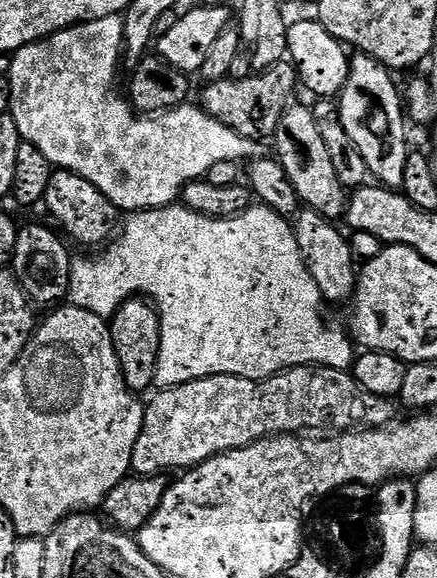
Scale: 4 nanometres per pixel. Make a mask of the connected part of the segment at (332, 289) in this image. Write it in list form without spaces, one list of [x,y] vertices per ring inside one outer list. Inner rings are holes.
[[[310,209],[298,210],[292,220],[295,241],[299,245],[299,253],[303,257],[308,273],[319,287],[324,302],[348,302],[357,285],[357,261],[353,257],[353,244],[347,238],[346,232],[336,227],[332,218],[321,216]]]

